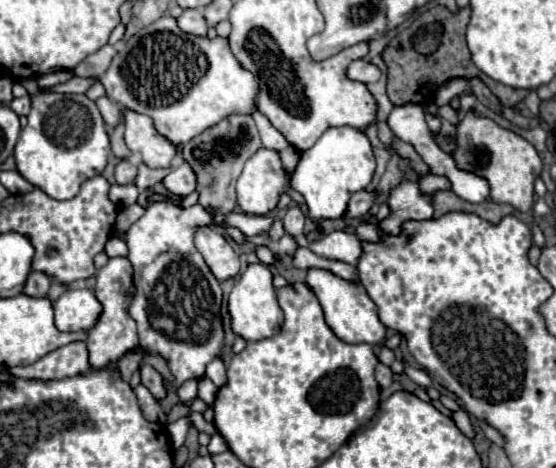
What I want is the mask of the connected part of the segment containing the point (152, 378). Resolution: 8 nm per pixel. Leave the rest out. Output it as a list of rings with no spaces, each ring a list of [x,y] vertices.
[[[143,365],[141,367],[141,383],[153,393],[153,397],[157,401],[163,401],[167,397],[167,389],[165,389],[165,383],[163,383],[163,377],[157,369],[153,369],[151,365]]]

